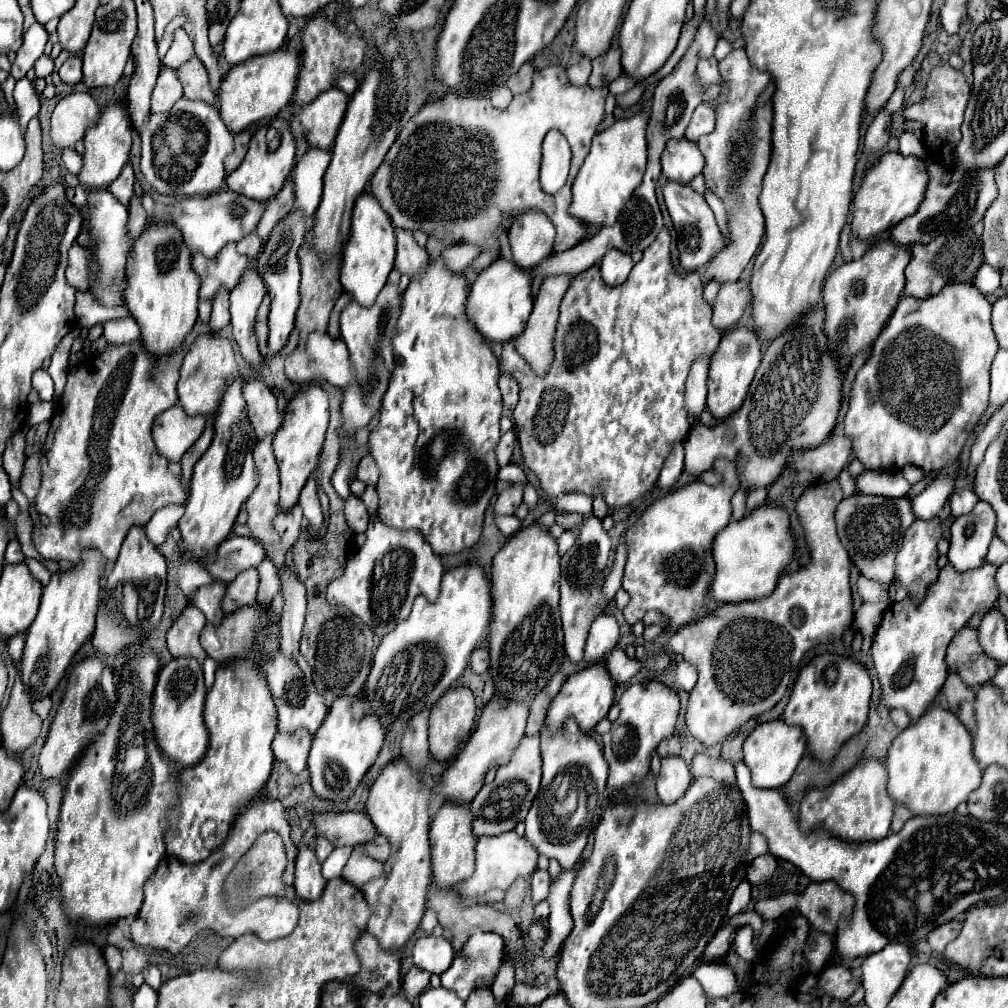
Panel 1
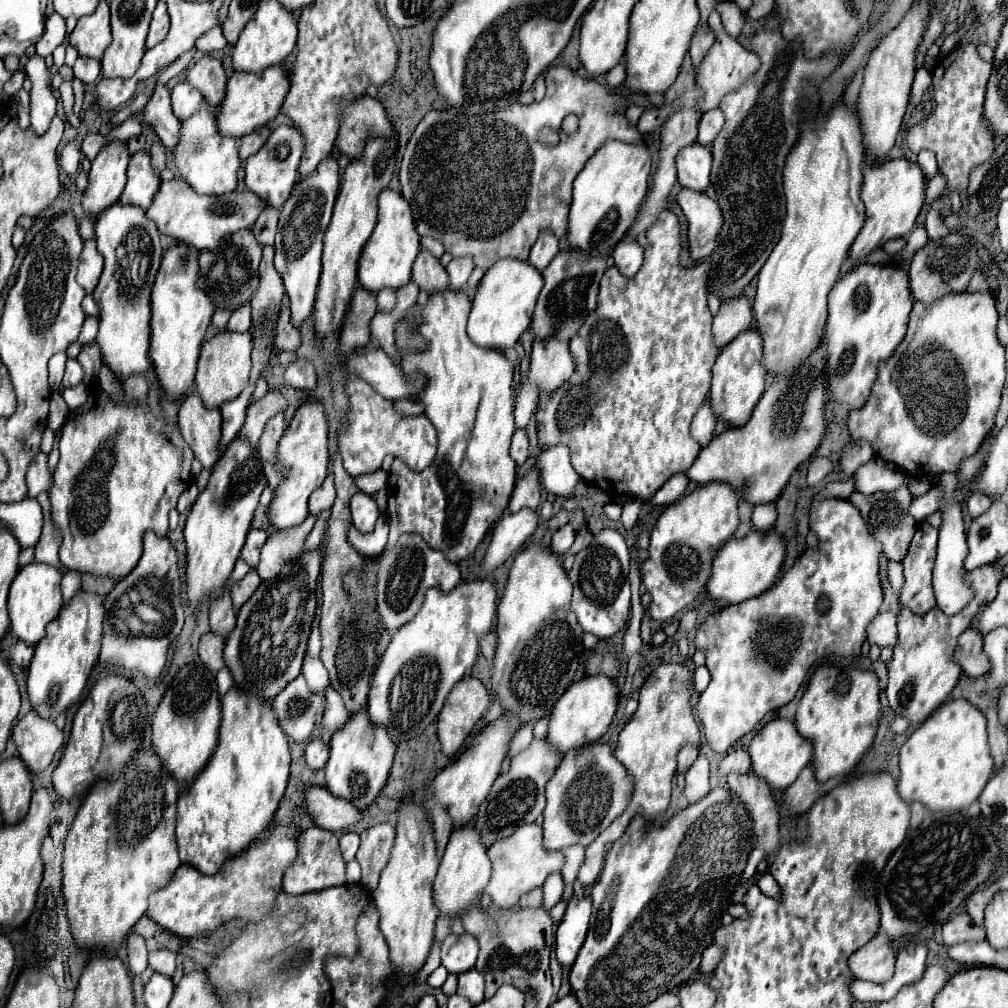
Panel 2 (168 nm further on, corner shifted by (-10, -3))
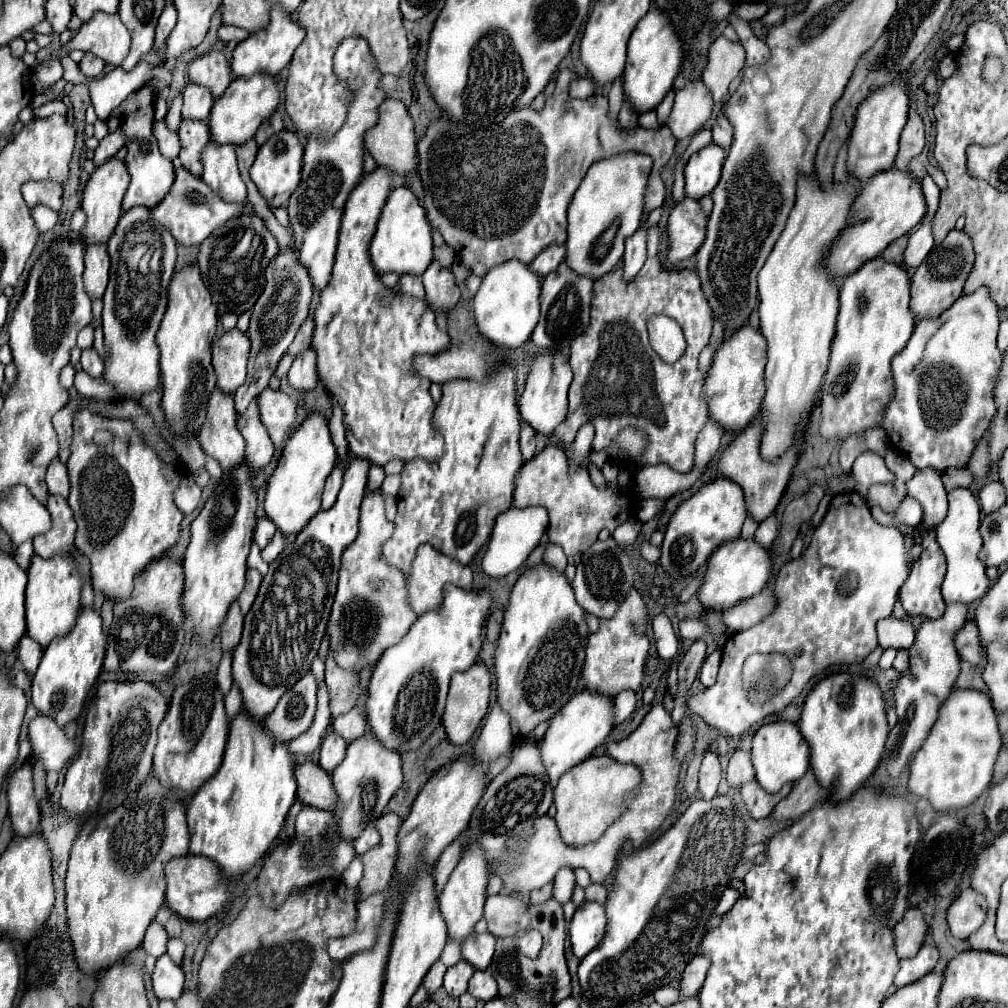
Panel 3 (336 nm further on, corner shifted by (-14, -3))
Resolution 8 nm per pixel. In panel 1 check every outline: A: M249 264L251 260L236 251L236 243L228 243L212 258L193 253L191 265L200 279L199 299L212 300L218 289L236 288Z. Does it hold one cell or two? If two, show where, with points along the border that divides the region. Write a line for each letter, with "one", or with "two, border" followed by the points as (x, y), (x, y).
A: one

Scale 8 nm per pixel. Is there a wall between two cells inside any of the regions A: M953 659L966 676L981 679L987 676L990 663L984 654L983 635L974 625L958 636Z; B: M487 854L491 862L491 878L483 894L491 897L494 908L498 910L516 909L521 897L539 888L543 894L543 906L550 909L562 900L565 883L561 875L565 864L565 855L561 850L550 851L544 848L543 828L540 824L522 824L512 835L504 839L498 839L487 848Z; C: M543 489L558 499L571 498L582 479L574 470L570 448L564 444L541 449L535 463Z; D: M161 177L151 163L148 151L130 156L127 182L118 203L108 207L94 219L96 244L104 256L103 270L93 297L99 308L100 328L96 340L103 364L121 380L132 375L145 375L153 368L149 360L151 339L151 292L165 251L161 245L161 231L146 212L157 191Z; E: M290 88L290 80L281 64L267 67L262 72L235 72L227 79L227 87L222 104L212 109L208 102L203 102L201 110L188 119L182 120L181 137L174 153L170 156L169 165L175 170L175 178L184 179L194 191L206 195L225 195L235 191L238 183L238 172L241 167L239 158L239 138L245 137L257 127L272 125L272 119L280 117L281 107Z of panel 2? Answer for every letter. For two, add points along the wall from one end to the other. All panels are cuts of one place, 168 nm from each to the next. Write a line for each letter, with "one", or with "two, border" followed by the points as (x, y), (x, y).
A: one
B: two, border (560, 872), (552, 872), (545, 879), (541, 889)
C: one
D: two, border (119, 202), (137, 205), (144, 212)
E: two, border (214, 109), (217, 130), (221, 134), (233, 136), (238, 140)

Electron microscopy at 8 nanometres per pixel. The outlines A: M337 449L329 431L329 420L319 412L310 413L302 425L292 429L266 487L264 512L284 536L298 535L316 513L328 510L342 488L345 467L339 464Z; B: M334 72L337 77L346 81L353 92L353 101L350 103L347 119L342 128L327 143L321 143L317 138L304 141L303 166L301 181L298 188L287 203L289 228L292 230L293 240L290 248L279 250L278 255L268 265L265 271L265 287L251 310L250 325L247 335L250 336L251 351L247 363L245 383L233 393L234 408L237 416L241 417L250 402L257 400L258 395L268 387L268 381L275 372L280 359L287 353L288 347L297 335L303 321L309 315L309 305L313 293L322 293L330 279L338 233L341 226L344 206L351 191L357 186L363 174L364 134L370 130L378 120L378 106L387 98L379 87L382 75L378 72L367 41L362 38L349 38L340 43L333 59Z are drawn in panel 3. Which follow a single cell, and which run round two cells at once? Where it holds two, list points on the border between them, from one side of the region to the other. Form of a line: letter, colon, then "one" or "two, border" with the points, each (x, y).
A: two, border (338, 463), (325, 478), (320, 497), (321, 509)
B: two, border (292, 245), (297, 260), (307, 271), (313, 292)

